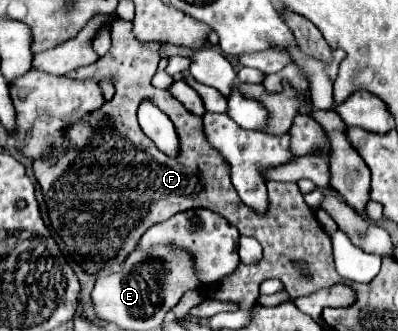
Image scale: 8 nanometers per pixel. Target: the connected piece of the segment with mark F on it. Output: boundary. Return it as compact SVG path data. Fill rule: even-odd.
M117 18L111 24L111 40L113 40L113 46L107 56L103 56L99 62L95 62L91 66L69 72L67 78L75 78L75 80L95 78L99 82L105 78L111 78L115 84L113 100L107 102L105 106L101 106L99 110L87 114L85 120L77 122L75 126L71 126L67 130L65 142L67 142L69 150L61 158L33 162L33 174L41 186L41 192L43 192L45 204L47 204L49 222L55 228L55 232L59 234L59 238L65 242L69 256L83 268L83 272L87 276L101 276L101 274L109 274L111 270L117 270L125 262L125 258L135 250L141 234L149 226L163 222L163 220L171 218L173 214L185 212L189 208L209 208L209 210L221 214L223 218L227 218L233 226L237 226L243 236L251 236L263 246L263 258L257 264L239 264L235 272L221 278L213 286L213 290L207 292L209 298L221 300L221 302L235 302L235 304L239 304L241 310L249 310L257 300L259 284L267 278L279 278L283 282L285 290L289 292L291 300L295 300L297 296L309 296L311 292L339 284L341 278L333 266L329 234L321 228L321 224L317 222L317 218L313 216L309 206L305 204L297 184L269 182L269 204L271 204L269 216L259 218L259 214L255 214L253 210L247 210L247 206L243 206L243 202L235 194L235 188L231 186L227 164L219 158L219 154L215 154L215 150L211 150L211 146L207 146L207 140L203 138L201 116L191 114L167 90L157 90L149 84L151 76L155 74L157 64L159 64L157 50L161 48L161 44L159 42L139 42L131 32L131 22L121 20L121 18ZM145 98L151 98L175 124L175 130L179 136L179 154L177 156L163 154L151 142L151 138L147 138L143 134L143 130L139 128L137 106Z

